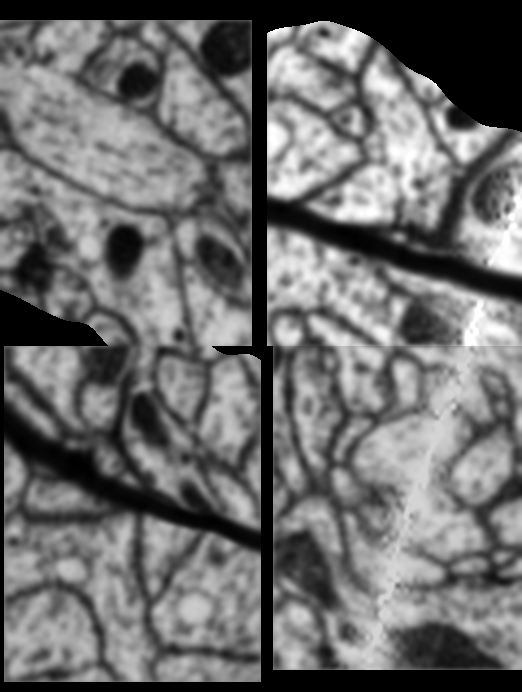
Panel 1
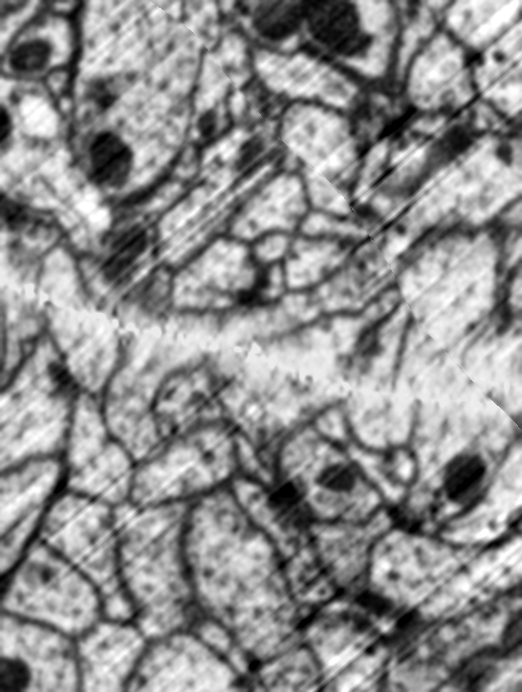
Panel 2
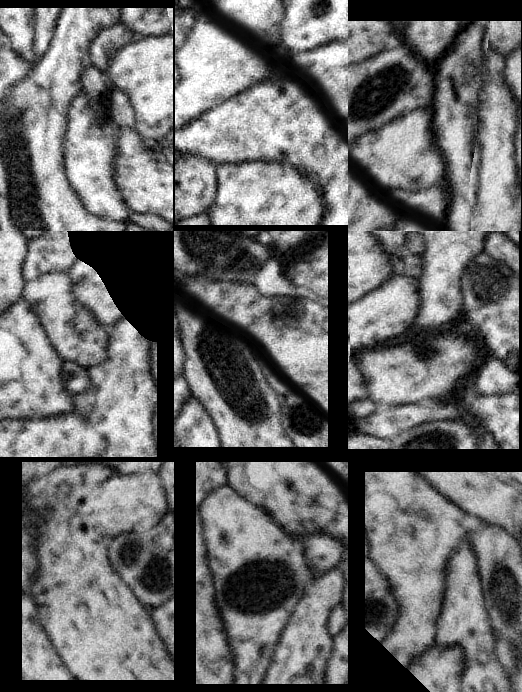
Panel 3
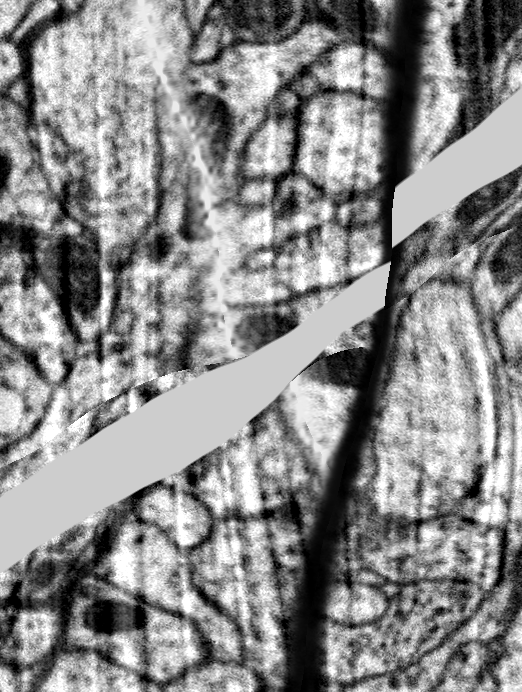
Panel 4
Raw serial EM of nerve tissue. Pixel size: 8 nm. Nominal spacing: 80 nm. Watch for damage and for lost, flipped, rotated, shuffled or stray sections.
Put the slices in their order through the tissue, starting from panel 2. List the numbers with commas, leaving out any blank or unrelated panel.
2, 4, 3, 1

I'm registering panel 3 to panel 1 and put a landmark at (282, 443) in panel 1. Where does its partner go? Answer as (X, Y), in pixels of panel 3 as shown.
(49, 13)

